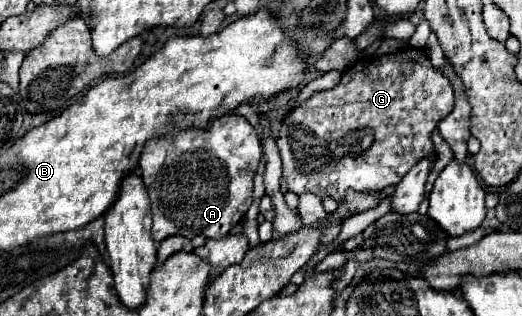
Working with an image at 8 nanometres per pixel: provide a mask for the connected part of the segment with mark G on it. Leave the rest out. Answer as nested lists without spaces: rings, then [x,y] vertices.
[[[408,46],[376,60],[360,60],[352,66],[352,76],[346,72],[338,86],[318,92],[302,106],[286,112],[276,146],[282,156],[282,176],[286,178],[288,190],[298,196],[304,192],[312,192],[318,198],[330,196],[340,204],[348,188],[356,192],[380,192],[388,186],[396,186],[422,158],[430,158],[430,168],[434,166],[436,152],[432,132],[452,108],[454,88],[444,72],[432,66],[426,50]]]

